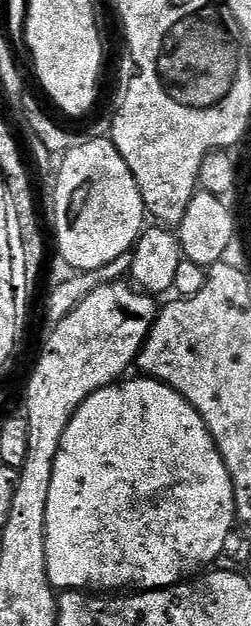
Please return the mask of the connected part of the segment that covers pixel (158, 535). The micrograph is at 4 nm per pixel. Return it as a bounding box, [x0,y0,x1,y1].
[46,376,235,592]

